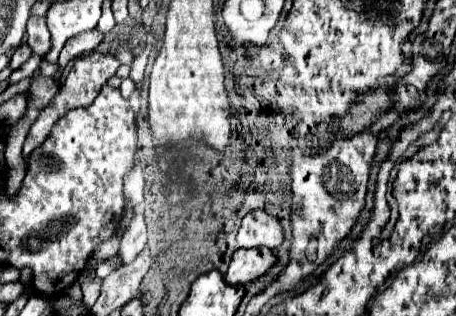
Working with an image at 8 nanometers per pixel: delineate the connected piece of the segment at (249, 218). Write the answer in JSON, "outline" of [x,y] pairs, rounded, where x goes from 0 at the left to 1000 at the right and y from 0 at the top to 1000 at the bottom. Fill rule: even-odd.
{"outline":[[[553,665],[531,690],[526,728],[522,728],[522,778],[526,785],[561,785],[583,778],[592,791],[605,791],[618,772],[618,715],[610,690],[583,677],[579,665]]]}

